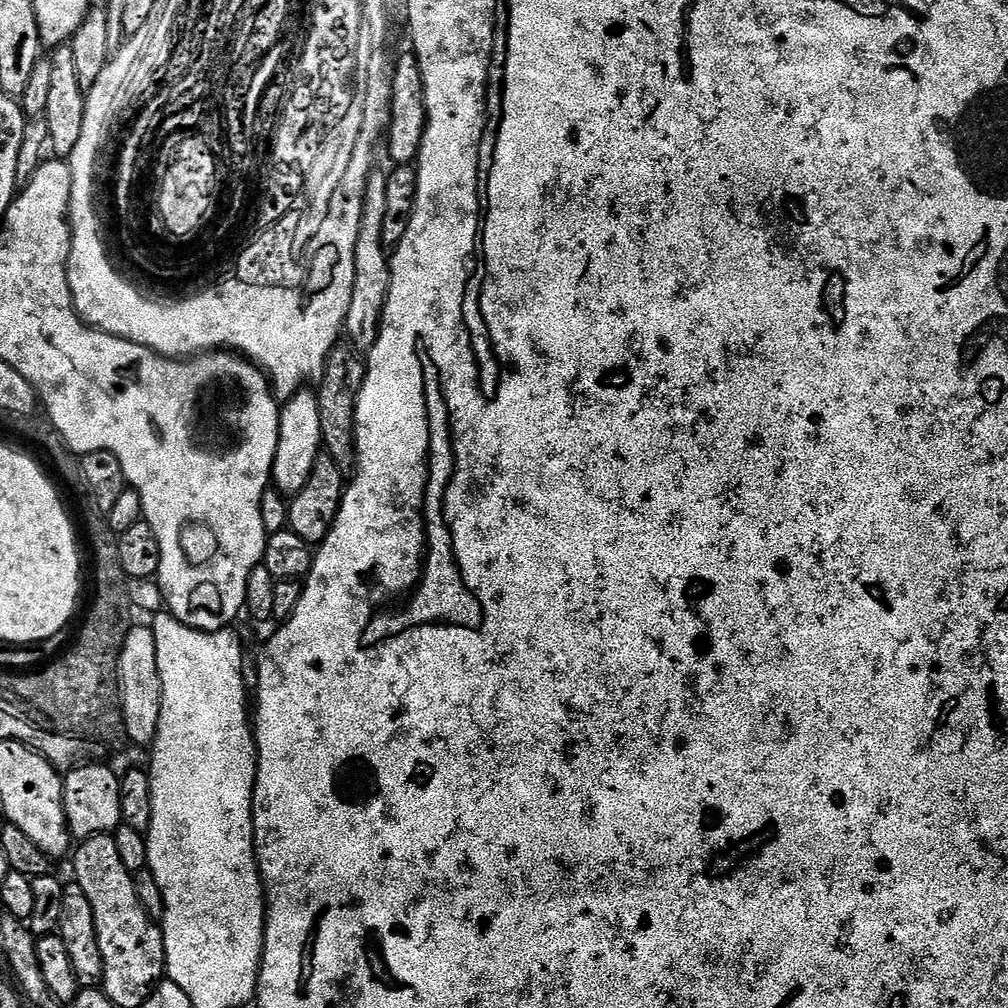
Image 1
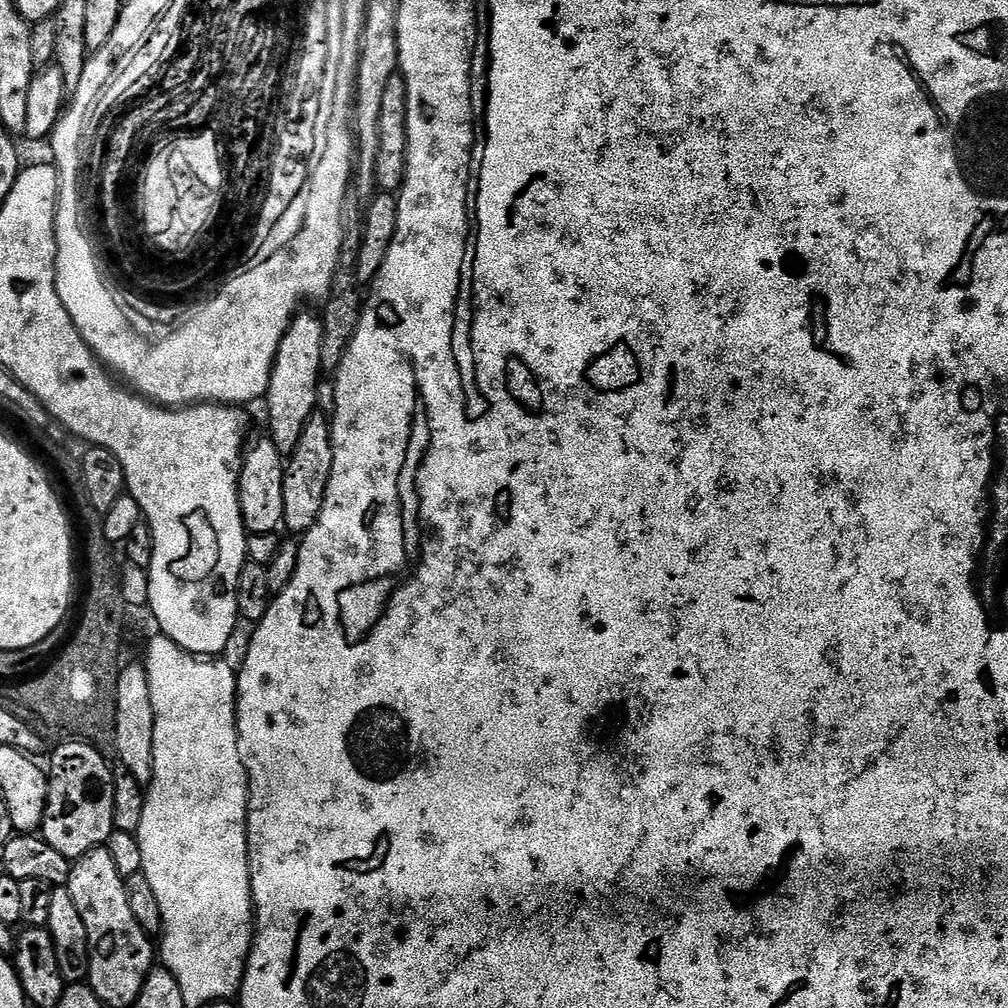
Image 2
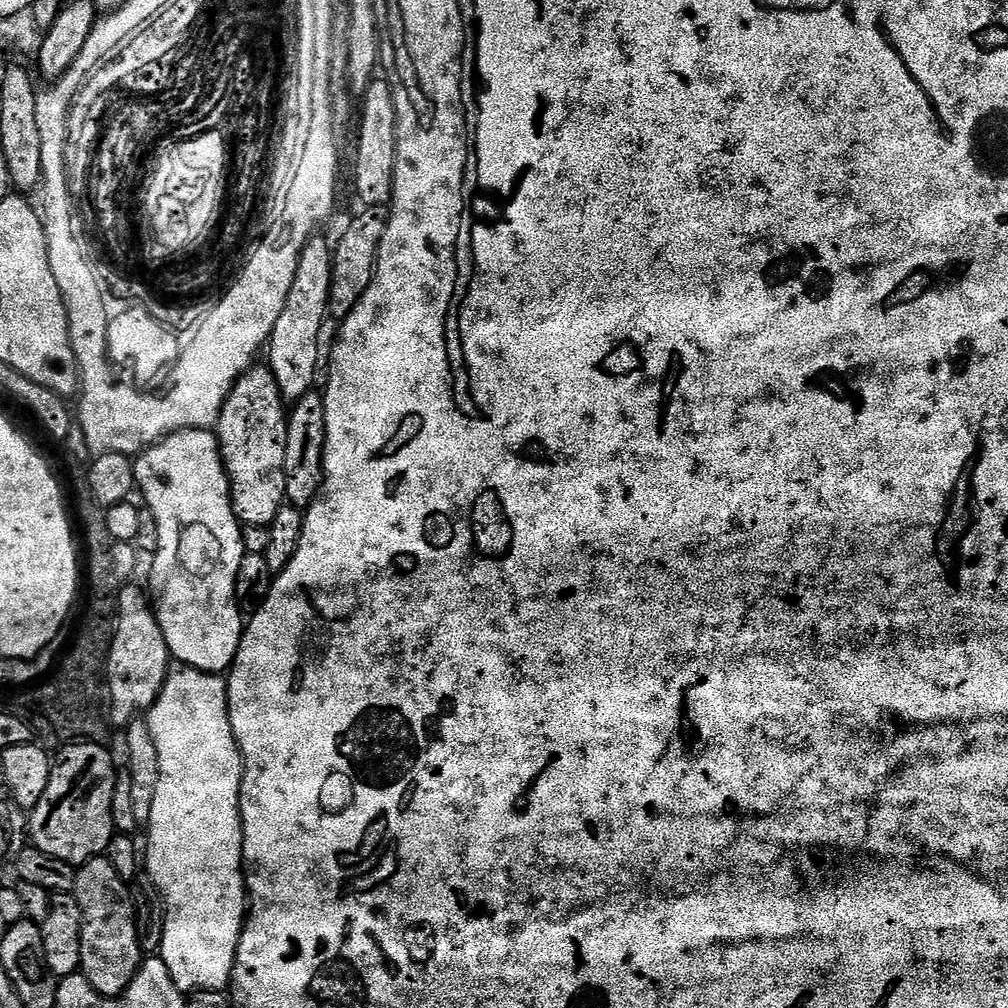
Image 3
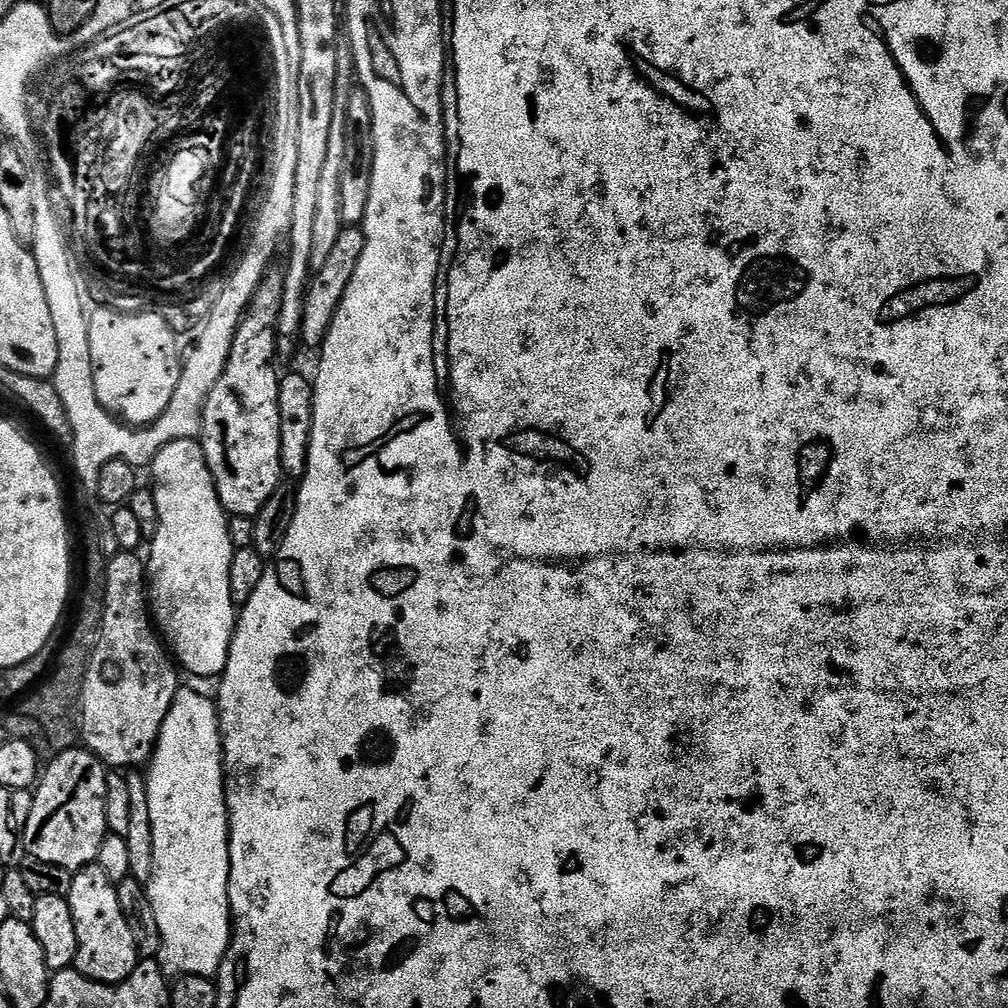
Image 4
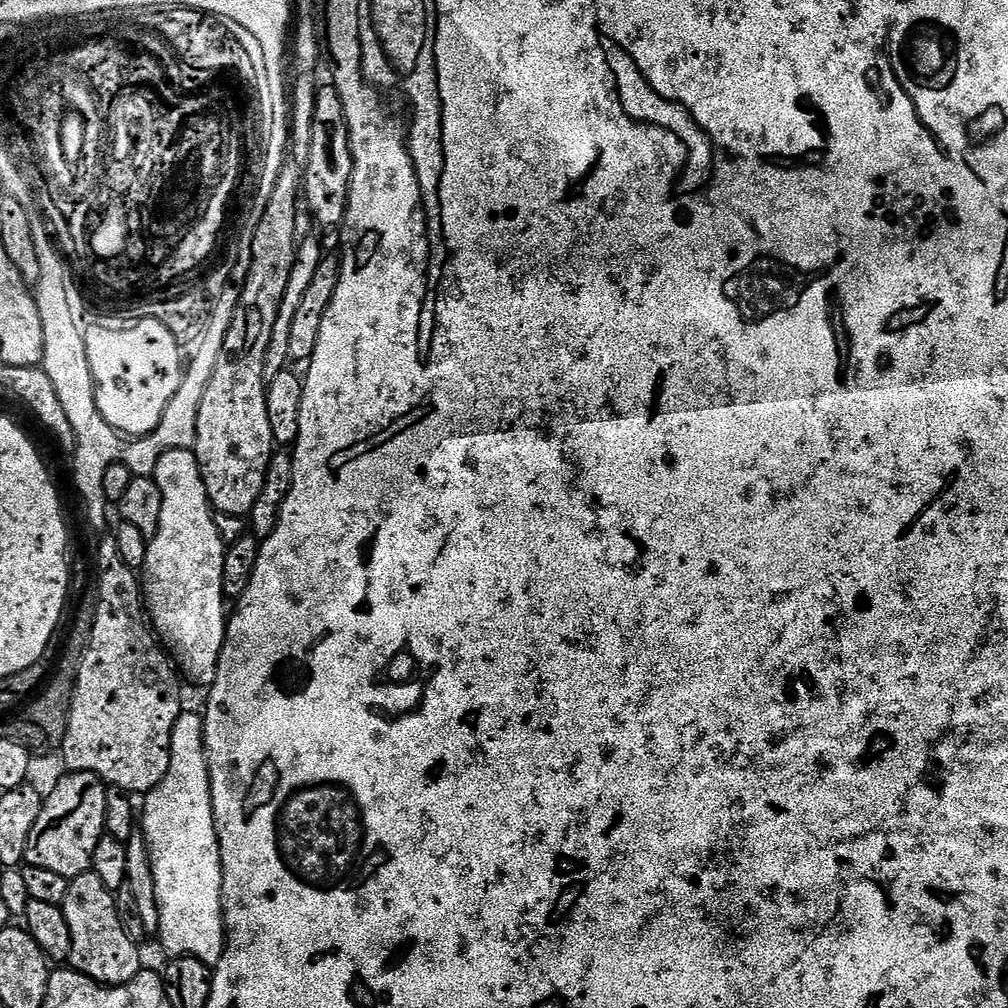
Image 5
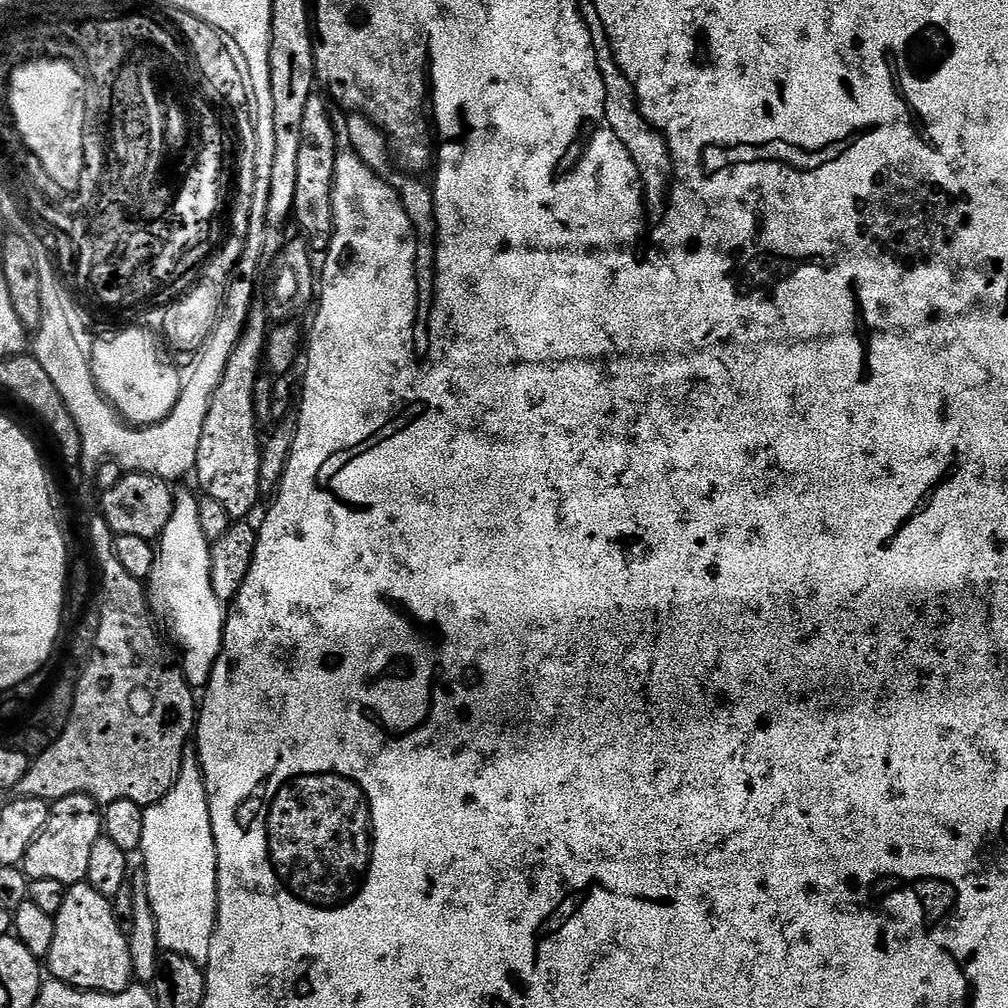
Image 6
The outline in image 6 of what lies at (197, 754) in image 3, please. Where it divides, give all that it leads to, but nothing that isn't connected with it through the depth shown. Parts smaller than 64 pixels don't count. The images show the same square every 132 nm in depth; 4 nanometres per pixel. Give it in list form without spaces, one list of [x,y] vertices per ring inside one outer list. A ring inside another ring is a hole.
[[[185,759],[168,793],[156,804],[144,808],[139,855],[144,856],[142,870],[146,874],[148,901],[152,907],[154,922],[158,926],[161,949],[182,954],[195,964],[207,965],[210,958],[210,938],[216,929],[216,847],[212,841],[204,776],[195,759]]]

